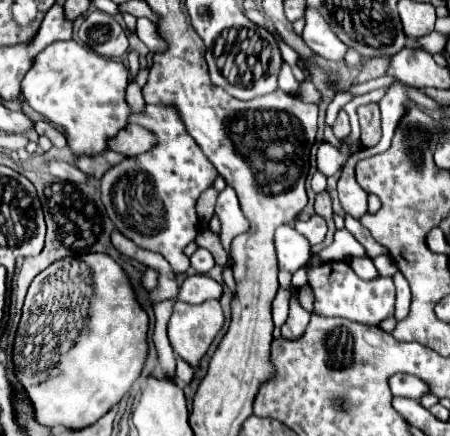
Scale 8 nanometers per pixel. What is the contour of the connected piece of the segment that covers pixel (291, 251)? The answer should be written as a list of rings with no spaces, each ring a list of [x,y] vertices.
[[[280,226],[276,228],[276,252],[278,252],[280,270],[296,272],[308,262],[310,244],[292,226]]]

